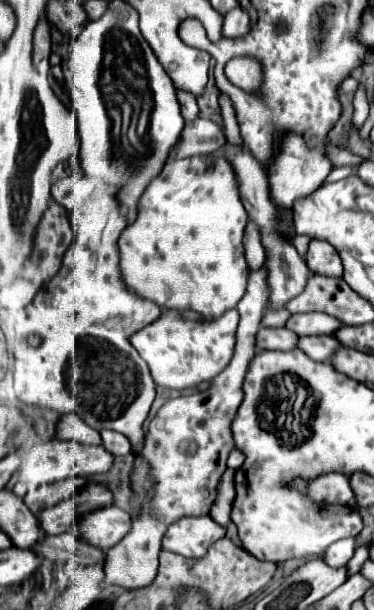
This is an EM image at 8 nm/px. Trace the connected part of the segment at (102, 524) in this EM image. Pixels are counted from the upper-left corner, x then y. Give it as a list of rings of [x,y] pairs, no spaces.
[[[110,505],[110,507],[90,513],[90,517],[84,517],[82,521],[78,521],[74,531],[80,537],[86,537],[86,541],[90,541],[90,545],[98,545],[100,549],[110,549],[116,543],[120,543],[126,537],[126,533],[130,533],[132,523],[134,523],[132,513],[128,513],[116,505]]]

